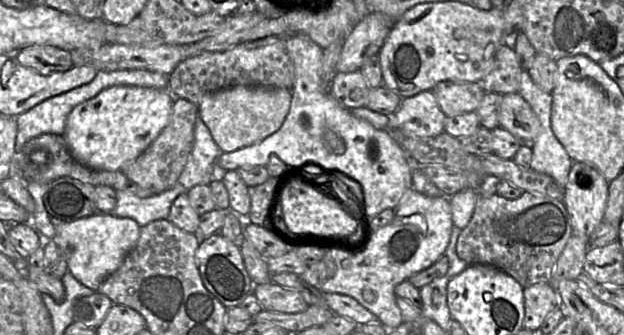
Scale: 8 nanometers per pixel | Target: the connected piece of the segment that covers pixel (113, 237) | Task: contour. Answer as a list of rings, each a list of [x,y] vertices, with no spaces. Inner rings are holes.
[[[110,213],[63,222],[56,226],[53,240],[66,253],[68,272],[94,291],[122,265],[125,257],[136,246],[141,232],[141,226],[135,220]]]

